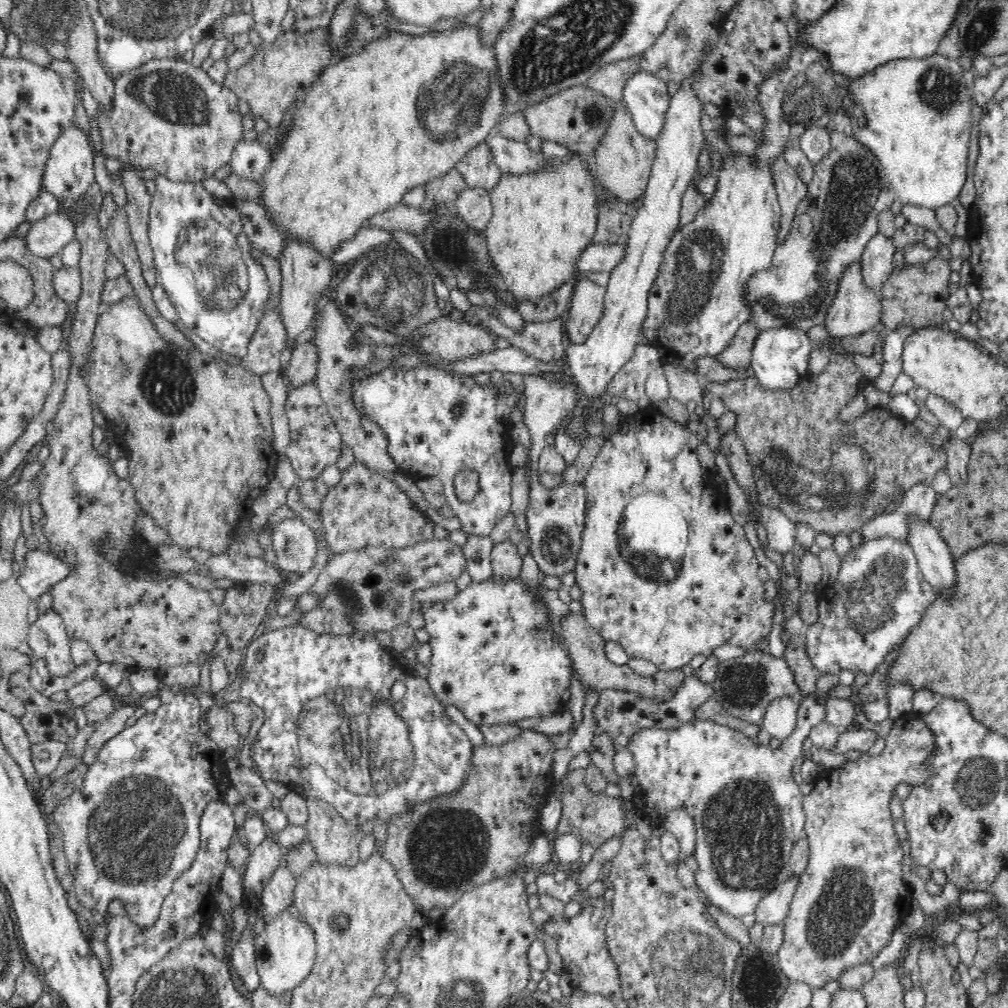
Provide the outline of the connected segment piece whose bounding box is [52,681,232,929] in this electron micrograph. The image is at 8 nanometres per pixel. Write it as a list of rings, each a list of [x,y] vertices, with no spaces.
[[[160,682],[158,686],[158,696],[161,700],[159,709],[154,713],[148,713],[139,718],[133,726],[126,727],[120,734],[110,738],[106,744],[98,752],[96,761],[88,767],[88,771],[81,791],[72,794],[63,803],[56,806],[53,811],[52,818],[54,823],[62,829],[62,837],[64,839],[64,852],[66,854],[67,863],[70,874],[73,876],[73,885],[76,892],[76,899],[84,908],[89,911],[94,910],[101,916],[107,916],[109,906],[113,901],[119,901],[124,907],[128,919],[139,926],[140,929],[152,926],[160,917],[160,912],[166,898],[171,894],[173,882],[185,871],[192,866],[196,854],[198,854],[201,846],[200,822],[202,814],[212,802],[224,801],[227,792],[232,787],[230,778],[228,778],[228,770],[226,770],[223,760],[223,751],[208,736],[200,731],[198,724],[200,712],[200,703],[197,696],[191,690],[178,689],[177,686],[168,686]]]

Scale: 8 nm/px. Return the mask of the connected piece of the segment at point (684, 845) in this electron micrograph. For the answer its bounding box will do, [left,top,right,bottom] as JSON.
[663,809,696,862]

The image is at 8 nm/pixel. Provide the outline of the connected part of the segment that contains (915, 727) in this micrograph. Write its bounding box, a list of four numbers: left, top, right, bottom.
[777,710,935,989]

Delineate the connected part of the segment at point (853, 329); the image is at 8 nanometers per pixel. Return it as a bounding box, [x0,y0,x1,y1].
[825,262,882,339]

